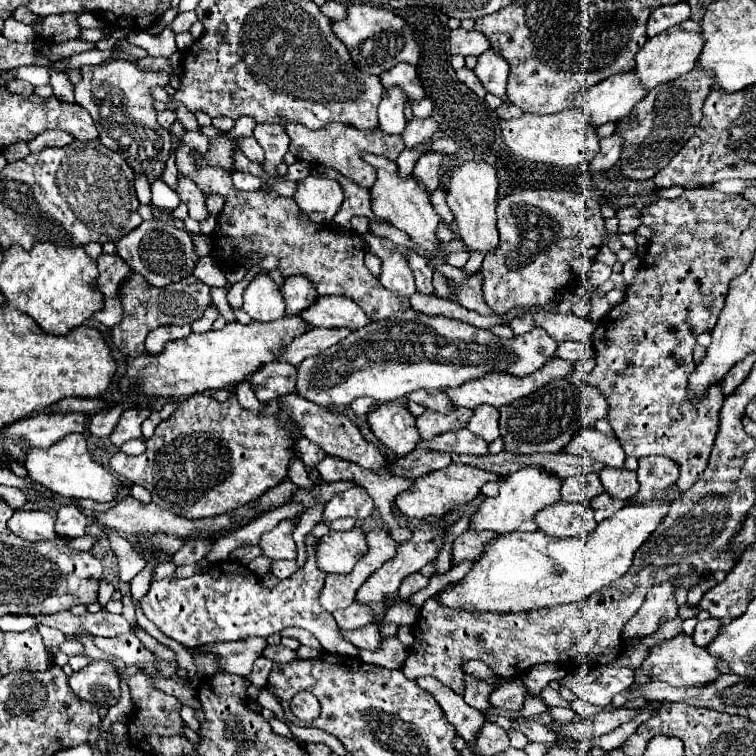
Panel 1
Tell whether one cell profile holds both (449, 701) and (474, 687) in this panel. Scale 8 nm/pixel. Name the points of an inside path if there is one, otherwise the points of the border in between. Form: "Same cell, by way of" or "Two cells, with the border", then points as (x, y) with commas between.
Two cells, with the border (463, 695), (463, 698), (465, 699), (465, 702), (467, 704), (470, 704), (473, 708), (476, 708), (481, 712), (484, 712)

